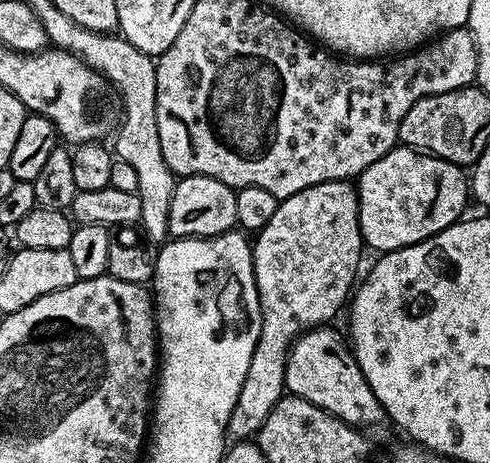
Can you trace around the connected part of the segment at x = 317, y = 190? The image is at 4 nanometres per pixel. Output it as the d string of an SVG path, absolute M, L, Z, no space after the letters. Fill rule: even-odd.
M321 182L281 199L272 220L257 231L252 249L262 327L244 388L226 425L227 435L234 440L253 439L268 420L268 412L283 398L286 356L295 340L317 326L333 323L355 289L364 251L355 183Z

